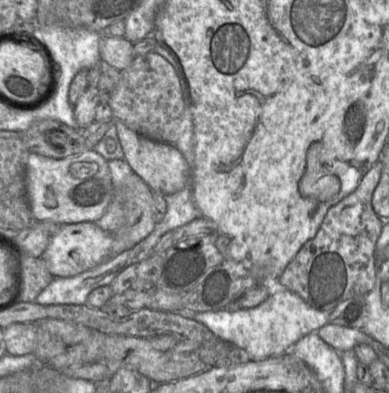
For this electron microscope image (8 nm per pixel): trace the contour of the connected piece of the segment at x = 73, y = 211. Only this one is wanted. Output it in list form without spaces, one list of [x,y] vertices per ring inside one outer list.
[[[93,150],[63,159],[30,153],[27,160],[26,189],[37,222],[74,224],[96,222],[110,205],[114,185],[108,161]]]

